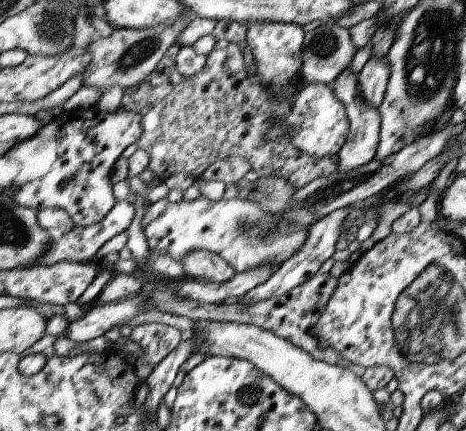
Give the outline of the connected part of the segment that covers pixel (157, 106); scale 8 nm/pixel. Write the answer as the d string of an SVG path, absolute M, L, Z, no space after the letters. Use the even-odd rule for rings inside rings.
M178 44L170 46L154 72L122 96L122 108L142 116L142 134L136 146L150 154L148 168L154 172L154 178L164 182L176 172L186 172L190 178L198 178L210 164L228 156L240 156L250 160L258 178L274 176L286 180L296 166L302 164L300 158L304 152L294 150L290 134L272 142L264 142L262 136L272 128L268 116L280 118L274 126L280 126L286 120L290 114L290 100L272 100L268 90L262 88L254 64L248 70L254 72L252 76L246 68L234 76L226 72L222 68L222 62L226 60L224 50L212 50L206 56L206 66L198 74L182 76L176 68L178 52Z

